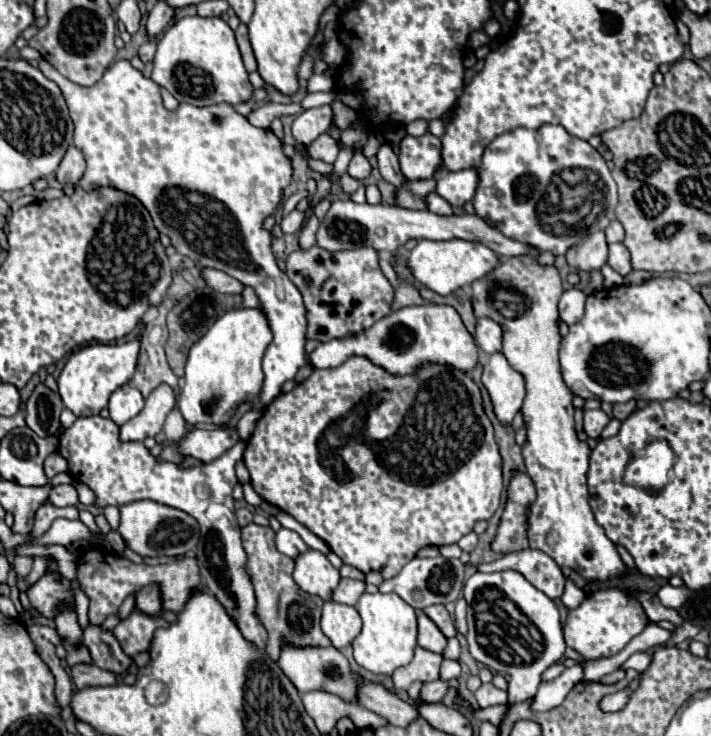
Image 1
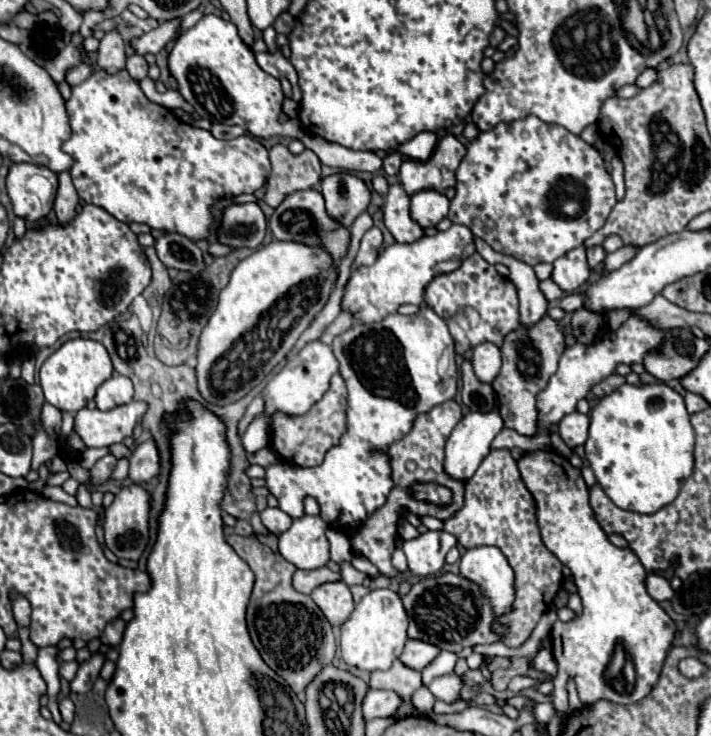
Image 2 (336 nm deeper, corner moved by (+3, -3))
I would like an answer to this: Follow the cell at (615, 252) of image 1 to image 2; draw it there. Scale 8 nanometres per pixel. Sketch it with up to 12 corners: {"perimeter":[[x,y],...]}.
{"perimeter":[[603,246],[587,248],[589,266],[597,266],[605,260]]}

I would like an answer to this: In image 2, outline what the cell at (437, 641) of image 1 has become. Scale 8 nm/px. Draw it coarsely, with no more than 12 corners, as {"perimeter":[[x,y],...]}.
{"perimeter":[[407,640],[401,662],[423,670],[439,648],[423,640]]}

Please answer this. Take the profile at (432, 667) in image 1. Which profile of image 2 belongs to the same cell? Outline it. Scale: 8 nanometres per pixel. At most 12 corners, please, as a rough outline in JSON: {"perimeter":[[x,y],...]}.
{"perimeter":[[395,660],[389,670],[373,672],[369,686],[395,690],[403,706],[395,720],[413,712],[411,694],[421,672]]}

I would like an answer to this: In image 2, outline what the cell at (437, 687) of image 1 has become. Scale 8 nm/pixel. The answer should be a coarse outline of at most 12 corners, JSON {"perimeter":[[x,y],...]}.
{"perimeter":[[369,690],[363,700],[365,720],[389,718],[401,708],[397,692]]}

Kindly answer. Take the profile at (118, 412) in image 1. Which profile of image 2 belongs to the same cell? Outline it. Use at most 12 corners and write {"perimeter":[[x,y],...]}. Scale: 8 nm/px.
{"perimeter":[[121,374],[103,382],[95,396],[99,410],[129,404],[133,384]]}

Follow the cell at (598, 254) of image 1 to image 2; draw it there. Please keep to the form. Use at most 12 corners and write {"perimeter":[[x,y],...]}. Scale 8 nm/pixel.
{"perimeter":[[585,246],[553,262],[553,282],[565,292],[587,284]]}

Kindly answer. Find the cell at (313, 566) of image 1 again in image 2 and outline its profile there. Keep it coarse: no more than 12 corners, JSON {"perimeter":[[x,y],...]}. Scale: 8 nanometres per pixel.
{"perimeter":[[303,516],[279,536],[295,568],[325,566],[329,542],[321,516]]}

